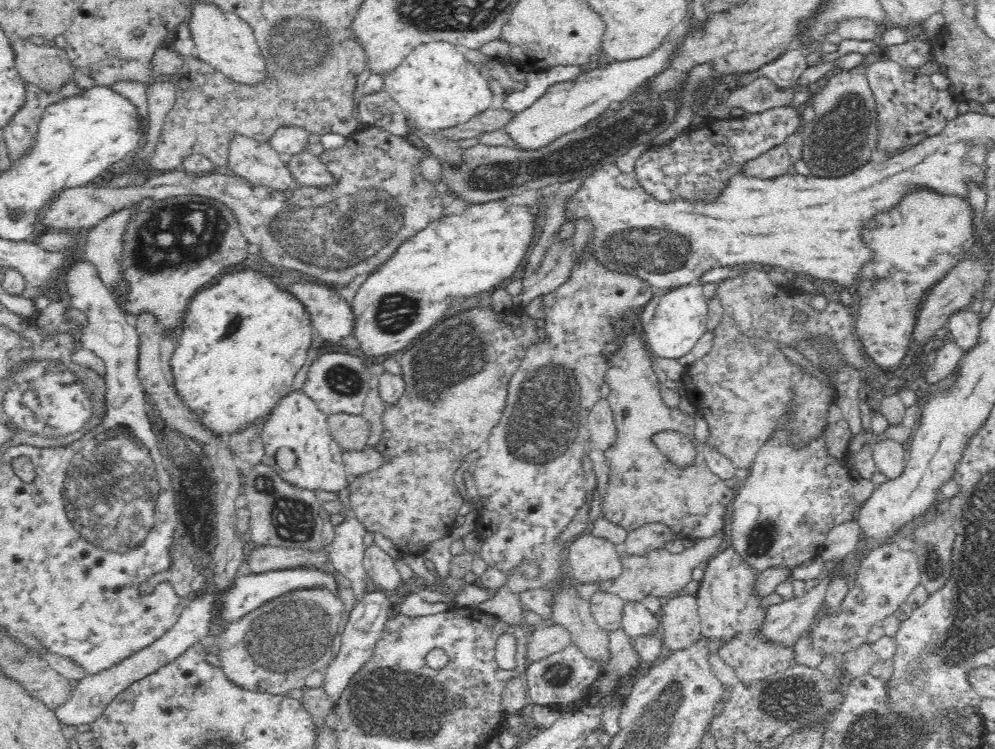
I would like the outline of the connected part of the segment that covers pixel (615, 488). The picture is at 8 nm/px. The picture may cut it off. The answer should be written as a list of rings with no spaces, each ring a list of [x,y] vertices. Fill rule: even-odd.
[[[636,325],[630,326],[629,332],[620,332],[618,338],[618,348],[612,354],[605,354],[603,358],[607,366],[603,379],[608,384],[610,393],[607,401],[613,412],[613,419],[617,426],[617,437],[614,444],[611,444],[605,451],[604,456],[609,468],[609,481],[607,482],[606,494],[602,500],[604,517],[619,526],[625,528],[630,533],[635,528],[640,528],[644,524],[661,523],[667,526],[676,535],[673,543],[666,547],[671,554],[680,554],[684,550],[681,541],[684,539],[696,540],[700,538],[710,538],[716,532],[722,532],[725,528],[724,517],[726,507],[735,496],[735,489],[731,489],[724,483],[724,479],[716,476],[704,463],[703,448],[698,442],[696,446],[696,458],[694,466],[686,468],[674,468],[668,460],[664,460],[664,455],[654,444],[652,436],[666,430],[678,430],[678,432],[688,432],[692,430],[692,422],[686,422],[686,413],[680,412],[678,407],[670,408],[664,404],[658,377],[652,367],[654,357],[647,348],[646,342],[640,329]]]

